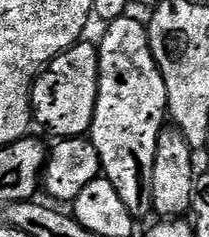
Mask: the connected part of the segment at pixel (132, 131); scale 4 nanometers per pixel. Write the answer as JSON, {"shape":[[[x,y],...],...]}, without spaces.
{"shape":[[[131,16],[117,18],[105,27],[102,42],[97,43],[98,63],[98,95],[96,96],[96,112],[90,125],[89,139],[93,142],[100,156],[102,174],[116,188],[120,200],[128,212],[132,212],[135,220],[151,217],[152,204],[152,164],[156,164],[156,144],[160,132],[167,125],[168,111],[166,108],[166,85],[164,76],[154,59],[150,47],[150,32],[145,21],[137,22]]]}

